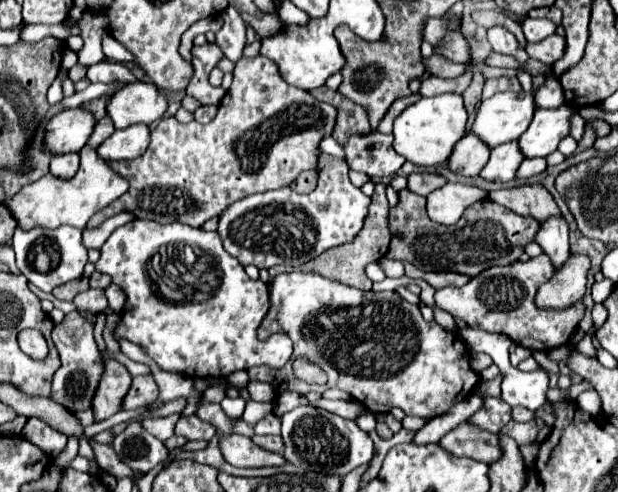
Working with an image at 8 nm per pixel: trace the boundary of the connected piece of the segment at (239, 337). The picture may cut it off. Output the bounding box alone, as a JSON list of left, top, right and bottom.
[96,219,293,379]

